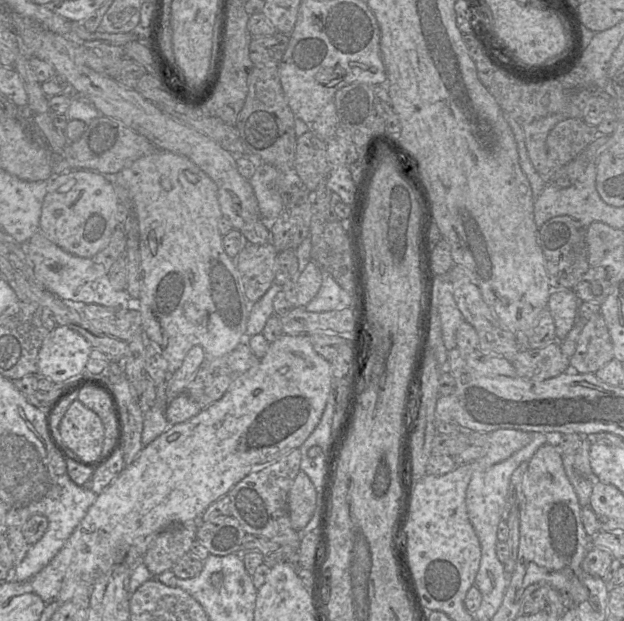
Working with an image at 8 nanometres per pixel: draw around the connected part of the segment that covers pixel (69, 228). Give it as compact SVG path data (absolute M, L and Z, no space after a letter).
M78 169L56 175L48 180L39 222L40 231L64 251L79 257L93 258L108 245L113 232L121 226L116 219L118 204L112 184L98 172Z

